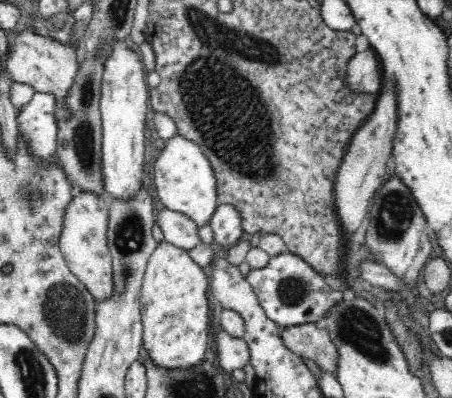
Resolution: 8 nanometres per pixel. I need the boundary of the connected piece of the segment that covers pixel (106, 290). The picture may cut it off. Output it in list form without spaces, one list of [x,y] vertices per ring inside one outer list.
[[[79,193],[67,206],[60,234],[60,248],[72,273],[100,303],[111,301],[116,293],[112,255],[108,248],[107,206],[91,193]]]

